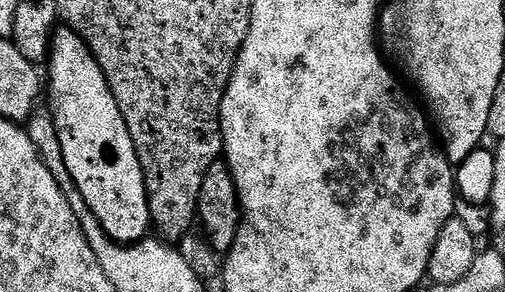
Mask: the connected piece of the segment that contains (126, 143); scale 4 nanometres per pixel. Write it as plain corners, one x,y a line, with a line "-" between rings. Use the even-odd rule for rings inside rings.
67,26
57,27
52,34
46,61
46,104
47,100
54,126
58,126
58,139
62,141
62,158
66,158
66,170
70,170
74,186
78,186
86,206
90,206
94,218
98,218
102,230
106,230
106,234
110,234
110,238
117,240
119,244
136,244
145,239
149,235
148,228
153,227
153,222
144,171
134,142
130,138
130,130
122,118
122,110
114,98
111,86
108,85
106,74
102,74
102,66
98,66
95,54
87,42

